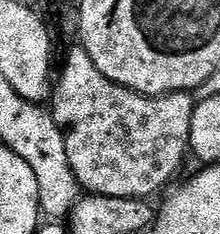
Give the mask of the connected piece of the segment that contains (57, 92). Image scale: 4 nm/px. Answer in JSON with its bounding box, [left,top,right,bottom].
[50,45,194,200]

